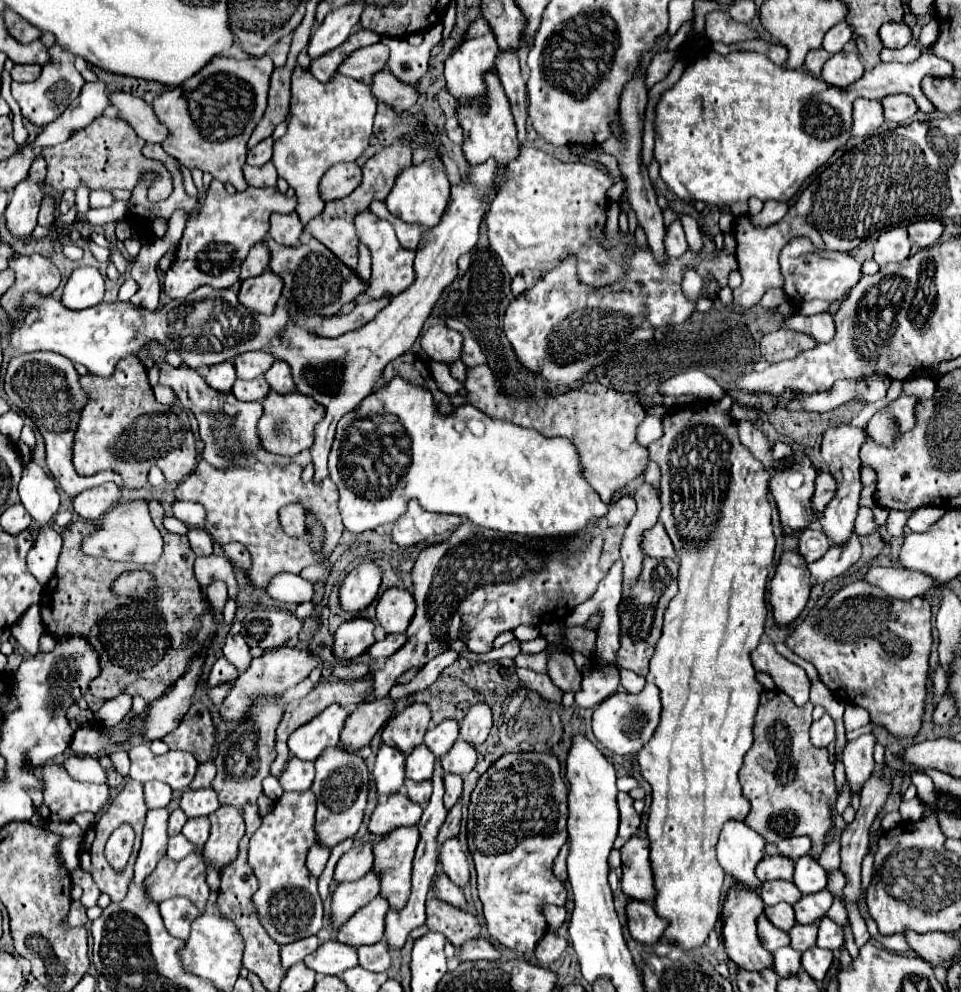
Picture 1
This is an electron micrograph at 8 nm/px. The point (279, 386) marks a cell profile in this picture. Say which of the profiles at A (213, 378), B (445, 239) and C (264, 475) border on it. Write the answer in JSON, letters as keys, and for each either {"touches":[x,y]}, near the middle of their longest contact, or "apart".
{"A":"apart","B":{"touches":[290,370]},"C":"apart"}

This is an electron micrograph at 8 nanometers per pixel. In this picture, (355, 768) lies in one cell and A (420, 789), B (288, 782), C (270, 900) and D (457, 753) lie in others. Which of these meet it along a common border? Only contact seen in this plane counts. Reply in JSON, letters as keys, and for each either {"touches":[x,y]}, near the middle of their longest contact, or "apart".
{"A":"apart","B":{"touches":[314,775]},"C":{"touches":[314,815]},"D":"apart"}

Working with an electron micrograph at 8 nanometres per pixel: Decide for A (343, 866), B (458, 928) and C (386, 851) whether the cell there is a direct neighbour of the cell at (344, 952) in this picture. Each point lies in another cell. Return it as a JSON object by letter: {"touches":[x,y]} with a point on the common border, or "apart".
{"A":"apart","B":"apart","C":"apart"}

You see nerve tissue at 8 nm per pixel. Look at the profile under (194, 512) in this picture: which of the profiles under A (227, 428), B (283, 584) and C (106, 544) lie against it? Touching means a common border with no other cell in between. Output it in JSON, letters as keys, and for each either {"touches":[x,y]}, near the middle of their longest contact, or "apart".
{"A":"apart","B":"apart","C":"apart"}

